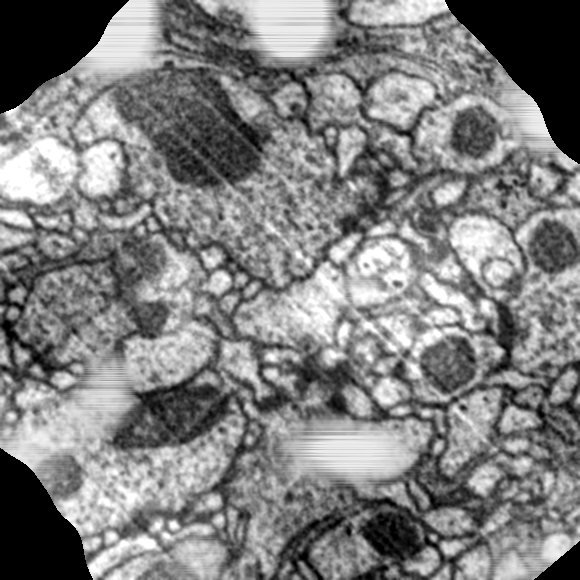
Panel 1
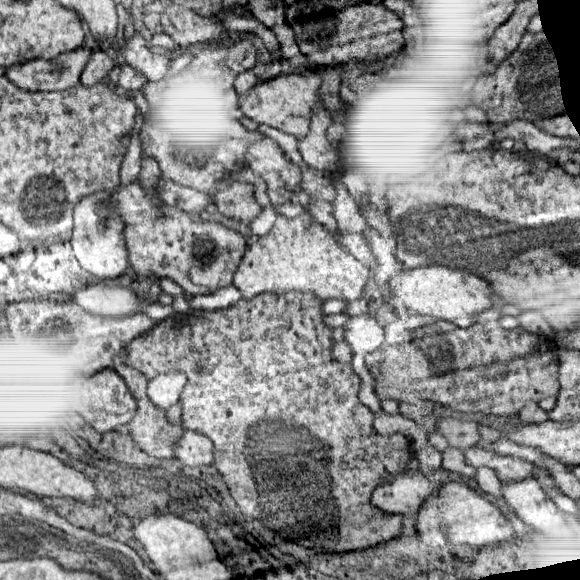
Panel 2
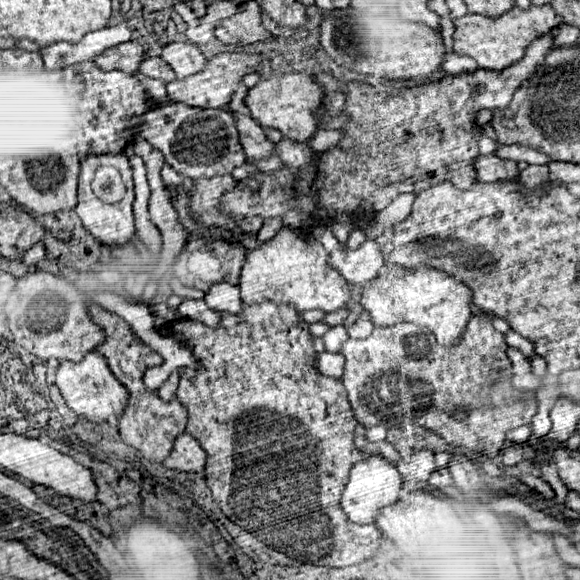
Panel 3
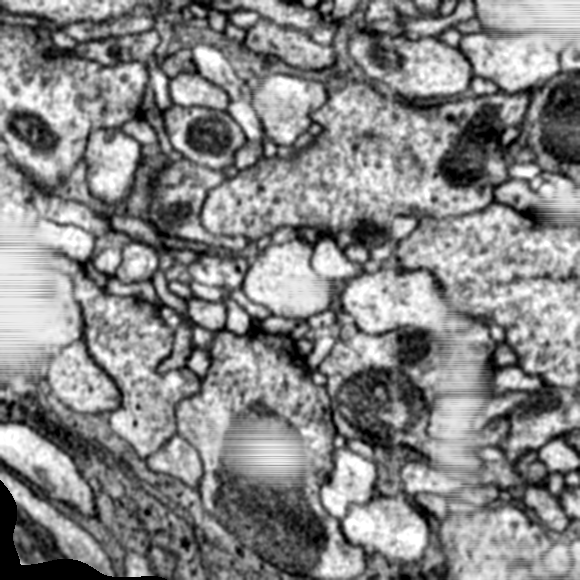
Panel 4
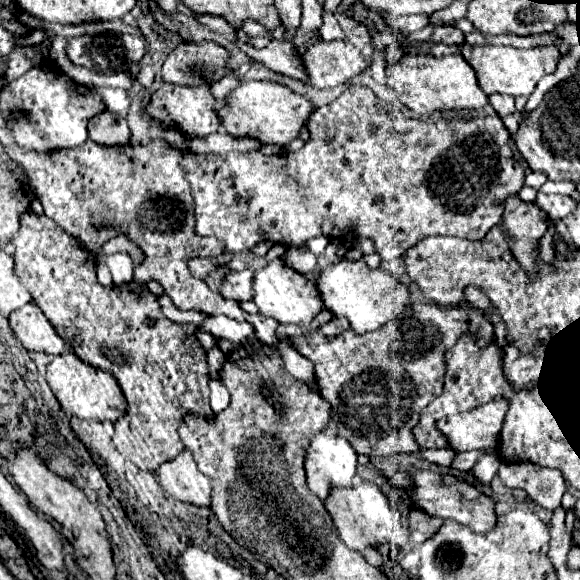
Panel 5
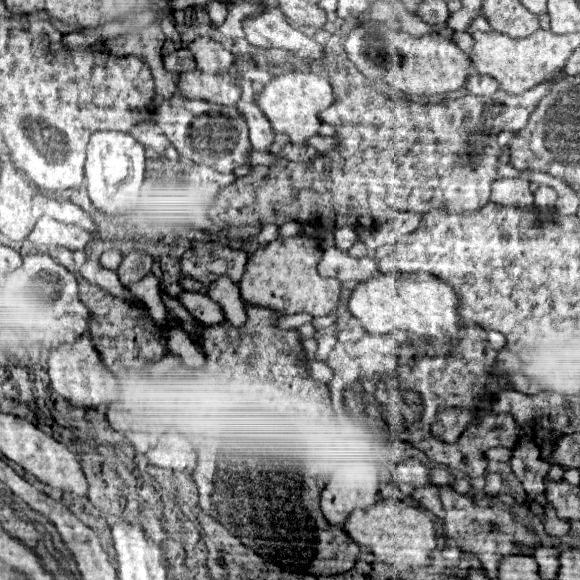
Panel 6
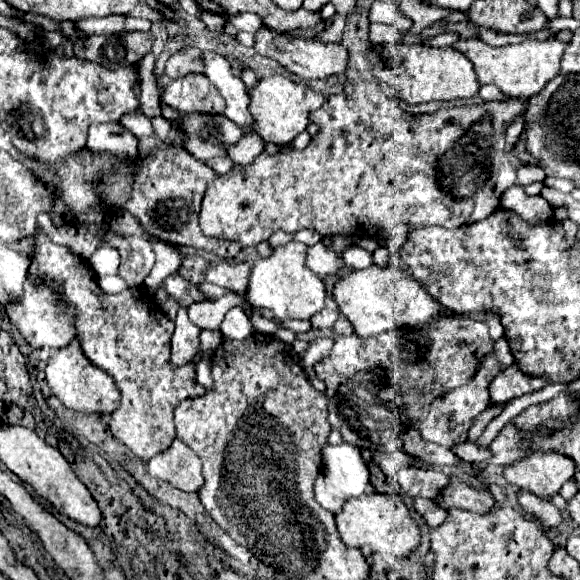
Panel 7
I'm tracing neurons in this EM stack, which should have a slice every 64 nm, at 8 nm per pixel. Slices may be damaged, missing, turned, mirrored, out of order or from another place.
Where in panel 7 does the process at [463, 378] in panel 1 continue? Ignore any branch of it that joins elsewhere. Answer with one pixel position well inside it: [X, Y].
[205, 137]

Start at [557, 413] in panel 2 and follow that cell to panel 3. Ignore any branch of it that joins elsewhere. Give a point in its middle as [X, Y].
[564, 419]

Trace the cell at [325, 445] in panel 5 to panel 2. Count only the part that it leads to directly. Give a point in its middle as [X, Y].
[401, 493]

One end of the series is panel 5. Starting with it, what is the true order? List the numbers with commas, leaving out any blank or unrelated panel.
5, 7, 4, 6, 3, 1, 2

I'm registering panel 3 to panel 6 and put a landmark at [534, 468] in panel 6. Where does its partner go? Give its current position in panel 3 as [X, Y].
[549, 445]

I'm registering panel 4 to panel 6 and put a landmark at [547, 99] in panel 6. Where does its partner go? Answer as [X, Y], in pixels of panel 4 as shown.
[545, 96]

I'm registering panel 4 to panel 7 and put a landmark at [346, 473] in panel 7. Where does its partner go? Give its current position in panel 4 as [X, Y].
[348, 472]

